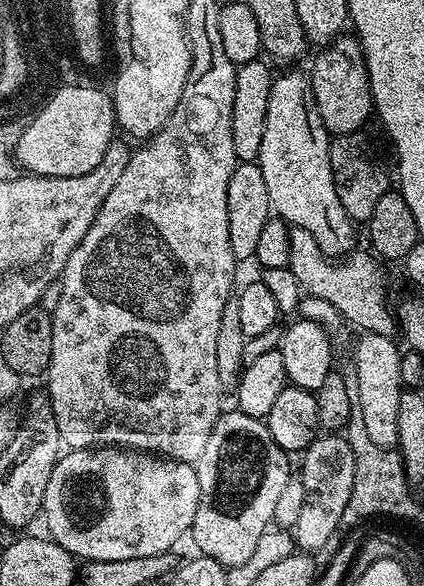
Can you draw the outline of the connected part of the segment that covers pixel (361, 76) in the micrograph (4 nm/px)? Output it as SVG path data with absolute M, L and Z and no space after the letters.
M340 35L330 43L318 50L315 62L309 68L311 78L311 93L315 97L315 106L321 115L321 123L325 123L328 134L338 135L340 133L358 133L364 128L367 116L372 116L373 106L371 103L371 84L367 74L367 64L363 58L363 48L359 46L358 40L351 35Z

